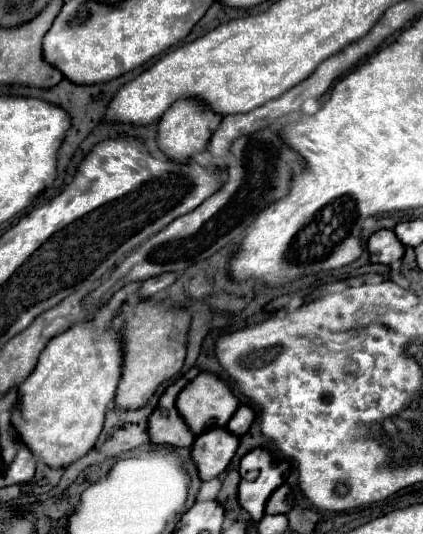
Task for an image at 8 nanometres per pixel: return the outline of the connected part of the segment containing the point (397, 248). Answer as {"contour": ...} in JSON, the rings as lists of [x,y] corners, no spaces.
{"contour":[[[377,230],[367,240],[371,262],[391,264],[403,256],[403,244],[397,240],[393,230]]]}

